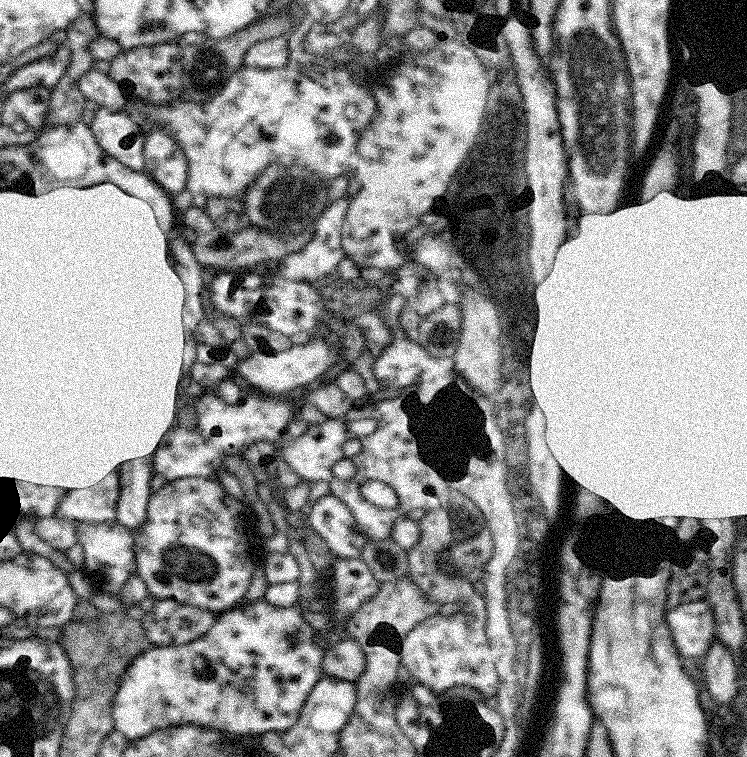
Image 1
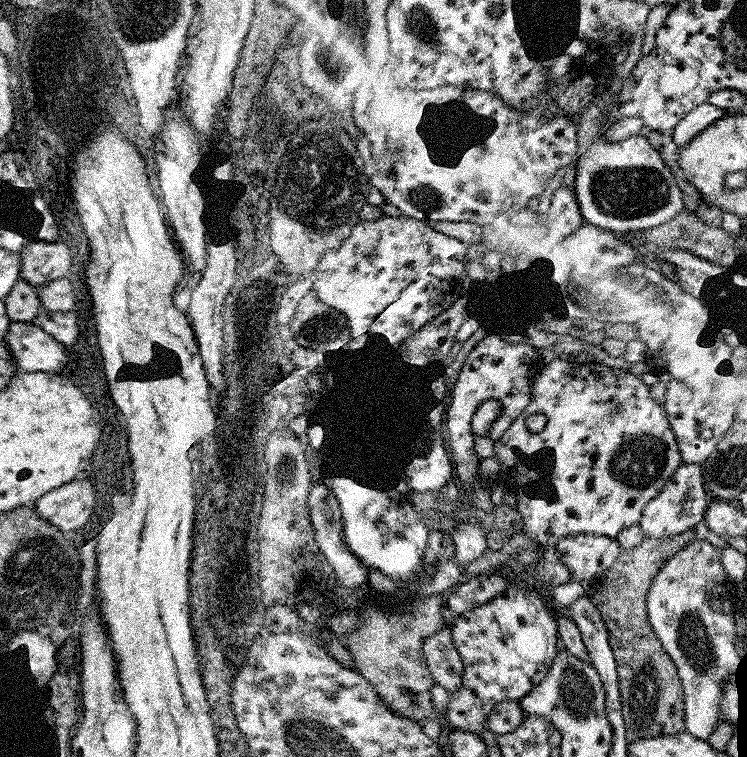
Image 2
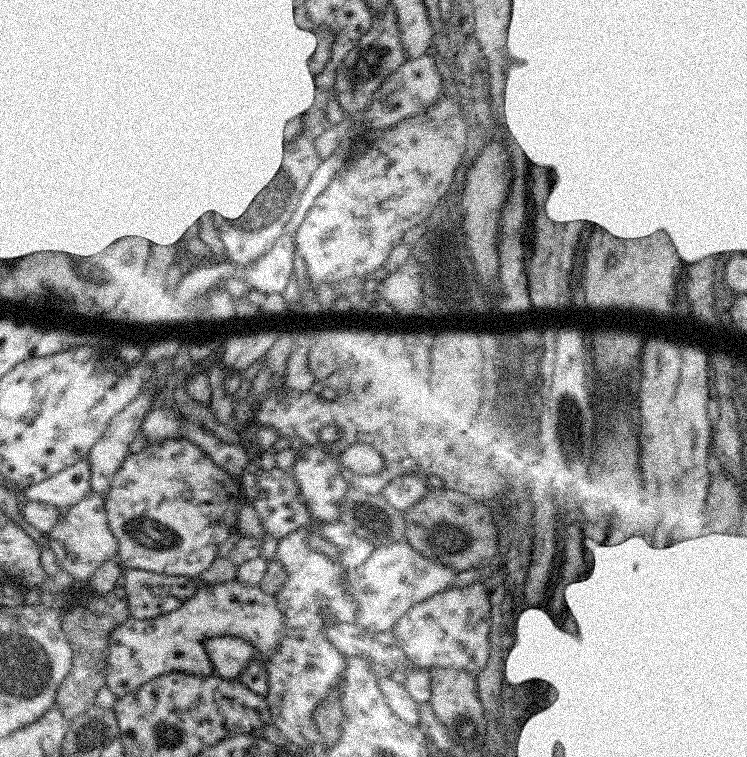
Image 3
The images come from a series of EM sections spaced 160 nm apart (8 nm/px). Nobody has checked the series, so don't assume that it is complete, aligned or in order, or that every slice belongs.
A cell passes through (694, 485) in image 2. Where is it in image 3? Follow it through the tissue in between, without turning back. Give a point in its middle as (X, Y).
(83, 541)

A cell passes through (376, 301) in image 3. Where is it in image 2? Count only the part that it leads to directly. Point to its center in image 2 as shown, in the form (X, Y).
(318, 328)

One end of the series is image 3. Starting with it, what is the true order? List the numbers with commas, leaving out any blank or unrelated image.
3, 1, 2

